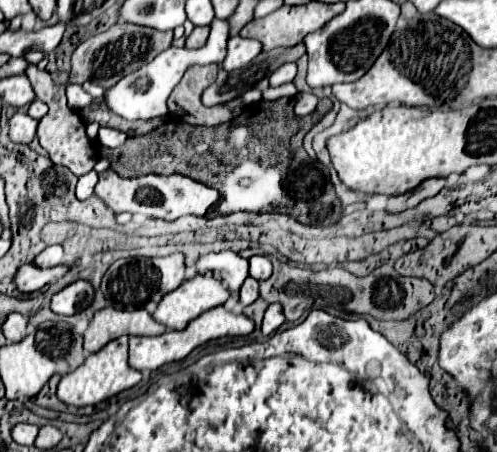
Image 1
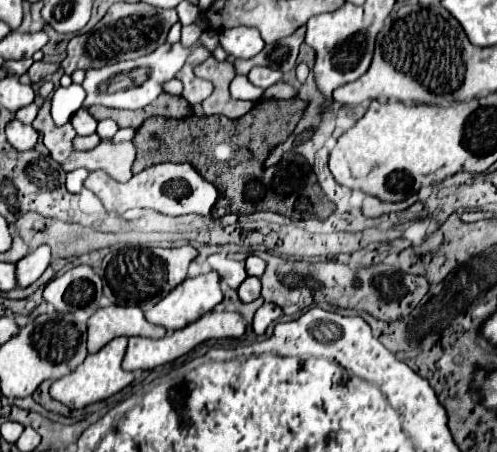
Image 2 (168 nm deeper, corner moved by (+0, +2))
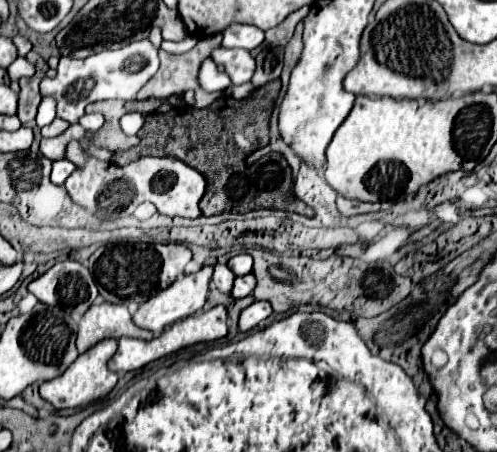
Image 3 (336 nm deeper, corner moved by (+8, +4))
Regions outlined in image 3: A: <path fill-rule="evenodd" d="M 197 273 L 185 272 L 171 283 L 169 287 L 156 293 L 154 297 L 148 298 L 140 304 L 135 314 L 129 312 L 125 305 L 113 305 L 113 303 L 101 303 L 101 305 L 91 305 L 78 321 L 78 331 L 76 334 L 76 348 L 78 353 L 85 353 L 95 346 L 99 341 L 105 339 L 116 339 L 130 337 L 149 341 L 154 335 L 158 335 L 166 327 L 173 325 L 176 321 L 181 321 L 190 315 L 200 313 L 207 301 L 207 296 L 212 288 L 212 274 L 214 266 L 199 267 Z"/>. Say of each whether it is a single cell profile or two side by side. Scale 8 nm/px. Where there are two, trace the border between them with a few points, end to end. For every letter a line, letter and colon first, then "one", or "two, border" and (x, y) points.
A: two, border (132, 315), (132, 320), (137, 325), (147, 328), (155, 334)

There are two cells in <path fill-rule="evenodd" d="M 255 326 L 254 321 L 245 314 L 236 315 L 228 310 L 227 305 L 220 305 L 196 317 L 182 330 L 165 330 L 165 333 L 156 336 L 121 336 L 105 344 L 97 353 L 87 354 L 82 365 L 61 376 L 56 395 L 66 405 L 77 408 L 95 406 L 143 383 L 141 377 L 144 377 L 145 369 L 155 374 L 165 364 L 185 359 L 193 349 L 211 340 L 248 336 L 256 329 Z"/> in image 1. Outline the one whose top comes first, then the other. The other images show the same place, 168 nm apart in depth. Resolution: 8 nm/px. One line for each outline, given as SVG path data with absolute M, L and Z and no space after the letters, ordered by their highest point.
M227 305L208 310L187 324L182 330L165 330L162 335L156 336L128 336L128 362L129 366L146 373L145 369L157 373L162 366L171 362L179 362L187 357L193 349L210 342L211 340L236 336L248 336L255 329L255 323L245 314L236 315Z
M121 336L105 344L97 353L87 354L85 362L77 369L61 376L56 395L62 403L77 408L86 407L121 395L123 391L132 390L138 383L143 383L144 373L133 369L128 362L128 336Z

